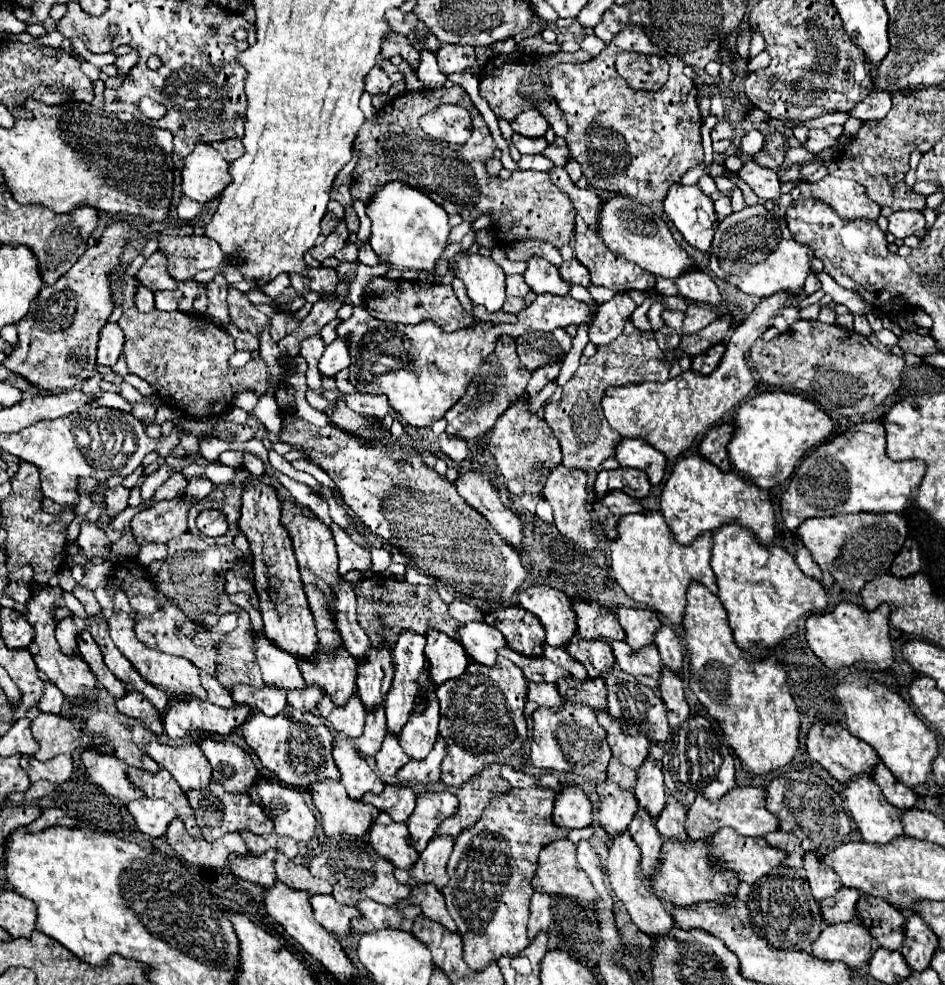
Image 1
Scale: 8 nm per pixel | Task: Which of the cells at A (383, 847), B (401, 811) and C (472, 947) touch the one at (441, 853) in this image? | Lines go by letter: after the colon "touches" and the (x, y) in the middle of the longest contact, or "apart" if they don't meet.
A: touches (411, 865)
B: apart
C: touches (446, 865)

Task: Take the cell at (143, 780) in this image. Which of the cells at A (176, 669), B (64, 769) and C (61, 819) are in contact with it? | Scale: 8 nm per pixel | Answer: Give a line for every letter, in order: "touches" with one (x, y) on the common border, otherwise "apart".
A: apart
B: apart
C: apart

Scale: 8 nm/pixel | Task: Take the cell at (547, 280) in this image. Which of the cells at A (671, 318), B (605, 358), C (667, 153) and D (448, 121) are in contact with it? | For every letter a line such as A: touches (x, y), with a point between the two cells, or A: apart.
A: apart
B: apart
C: apart
D: apart

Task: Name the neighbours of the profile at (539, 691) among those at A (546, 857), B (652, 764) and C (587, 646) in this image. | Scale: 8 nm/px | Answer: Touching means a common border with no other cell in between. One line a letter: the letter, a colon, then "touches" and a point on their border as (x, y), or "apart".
A: apart
B: apart
C: apart

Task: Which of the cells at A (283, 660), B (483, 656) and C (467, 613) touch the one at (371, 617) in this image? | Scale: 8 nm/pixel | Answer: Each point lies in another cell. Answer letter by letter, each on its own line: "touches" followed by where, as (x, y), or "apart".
A: apart
B: touches (457, 634)
C: touches (452, 616)

